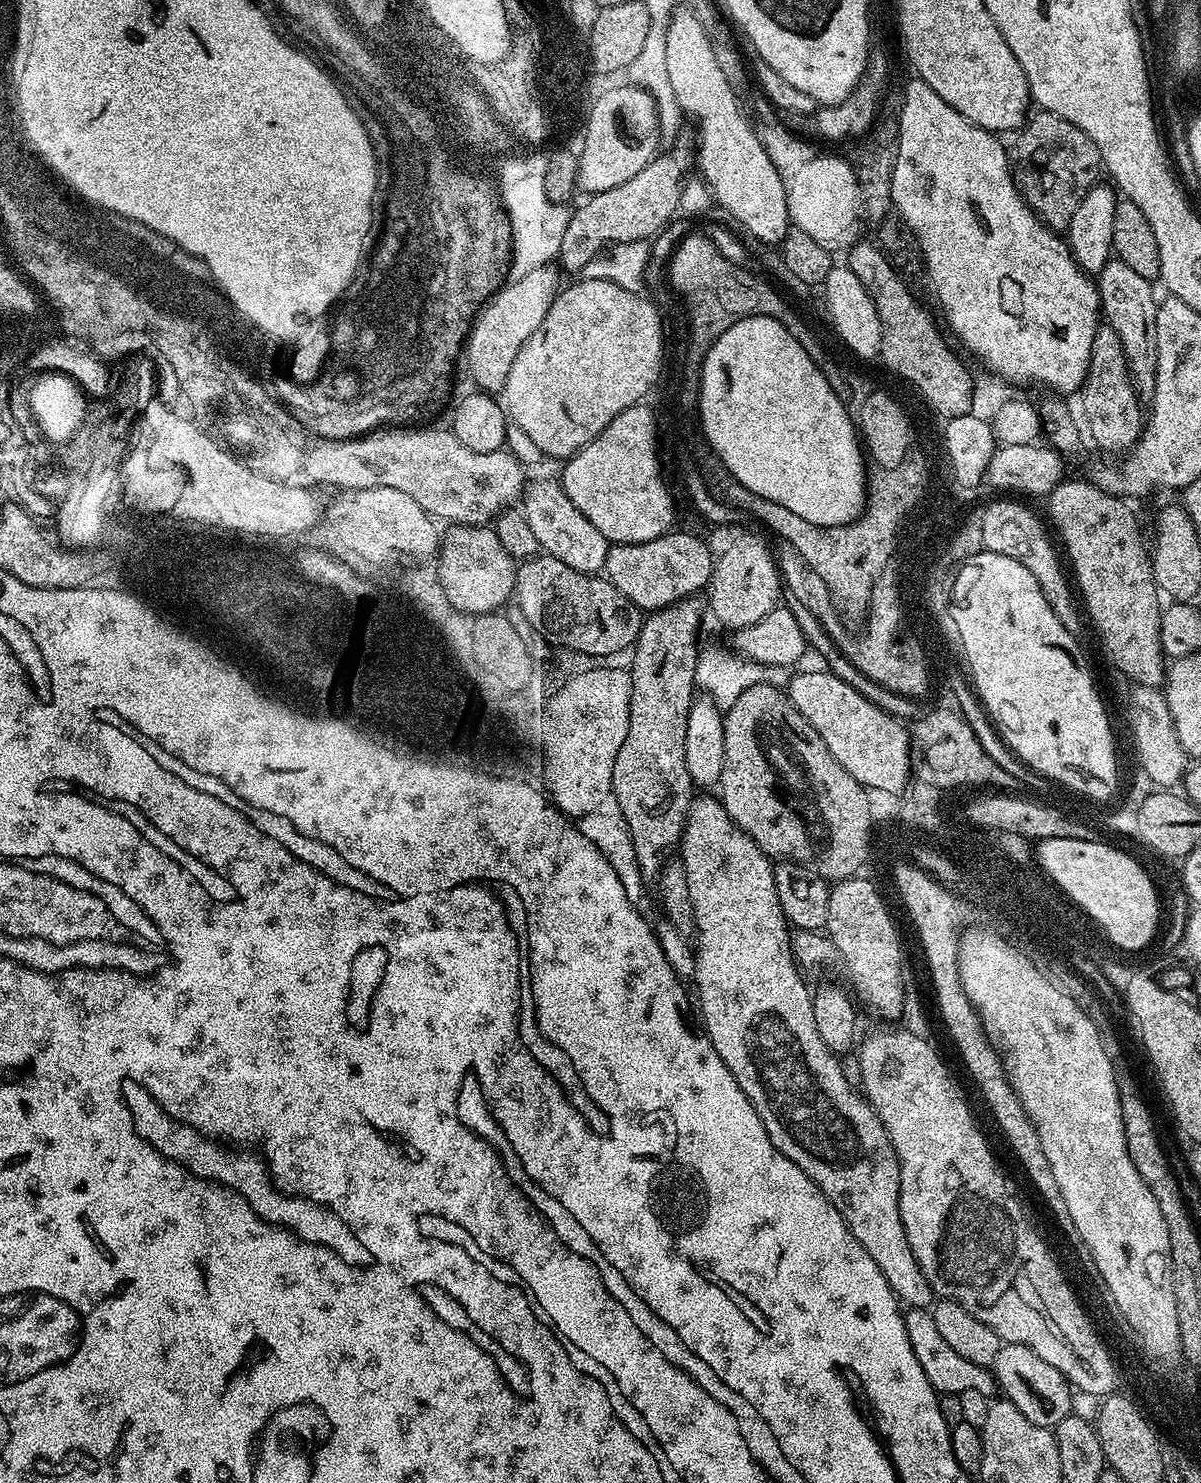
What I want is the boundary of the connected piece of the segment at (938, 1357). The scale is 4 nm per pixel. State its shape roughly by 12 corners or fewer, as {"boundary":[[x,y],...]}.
{"boundary":[[928,1308],[904,1312],[906,1334],[930,1386],[995,1397],[991,1367],[966,1362]]}

